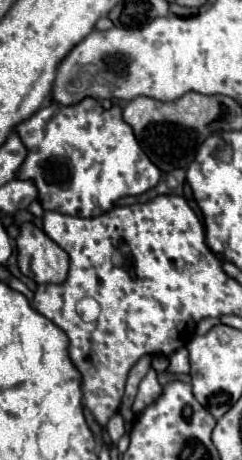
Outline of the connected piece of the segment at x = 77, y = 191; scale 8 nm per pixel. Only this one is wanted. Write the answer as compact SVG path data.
M94 97L74 105L50 101L32 117L16 125L18 137L28 149L16 179L38 185L38 201L44 211L74 217L96 217L128 195L142 195L156 187L160 170L140 149L134 131L122 121L122 107L104 109Z

